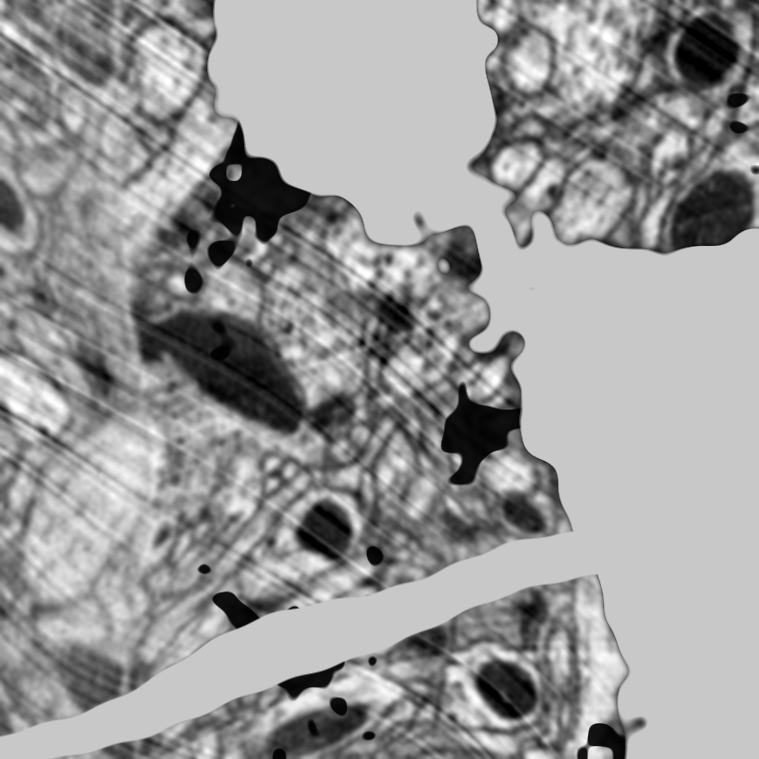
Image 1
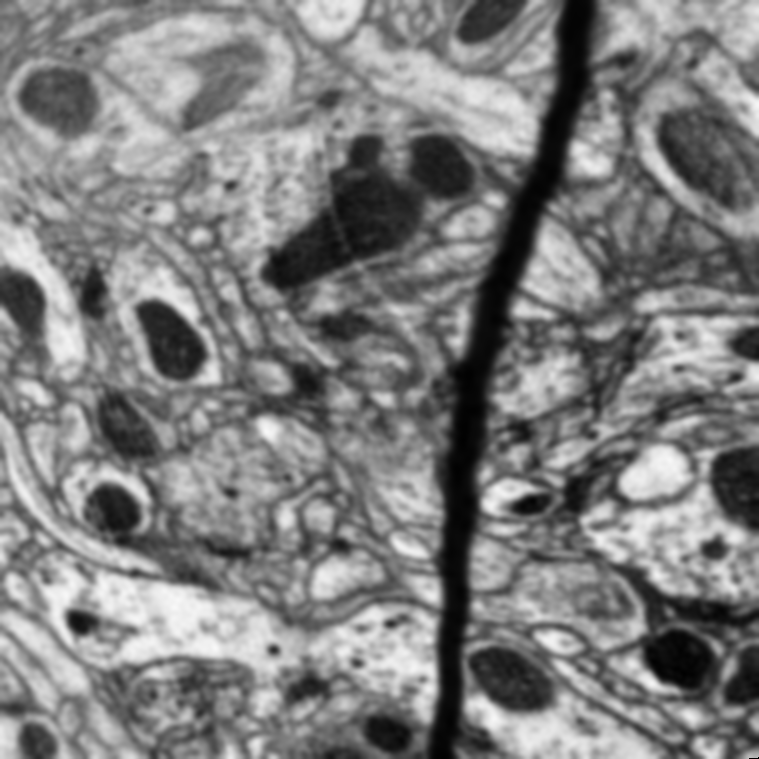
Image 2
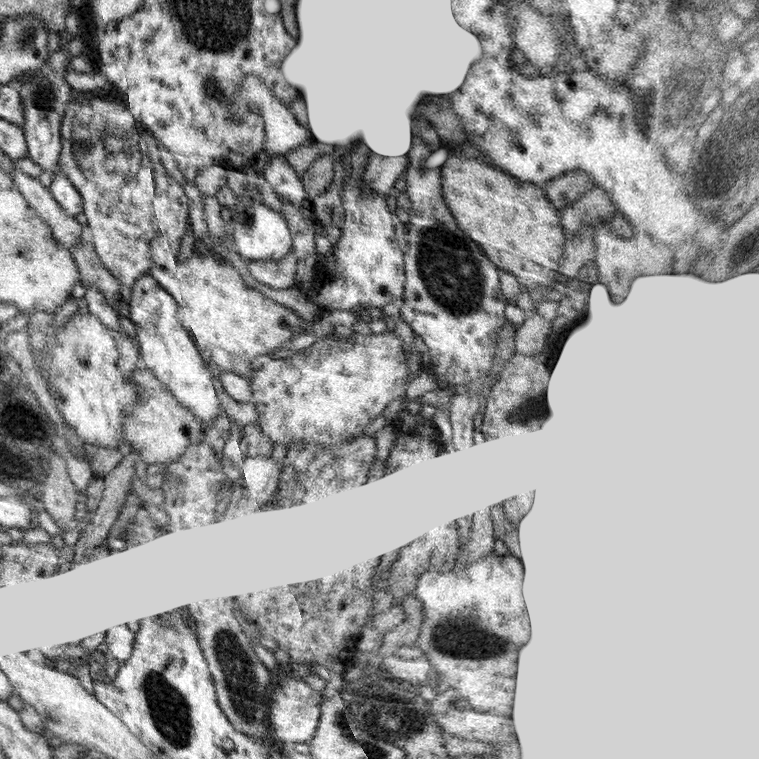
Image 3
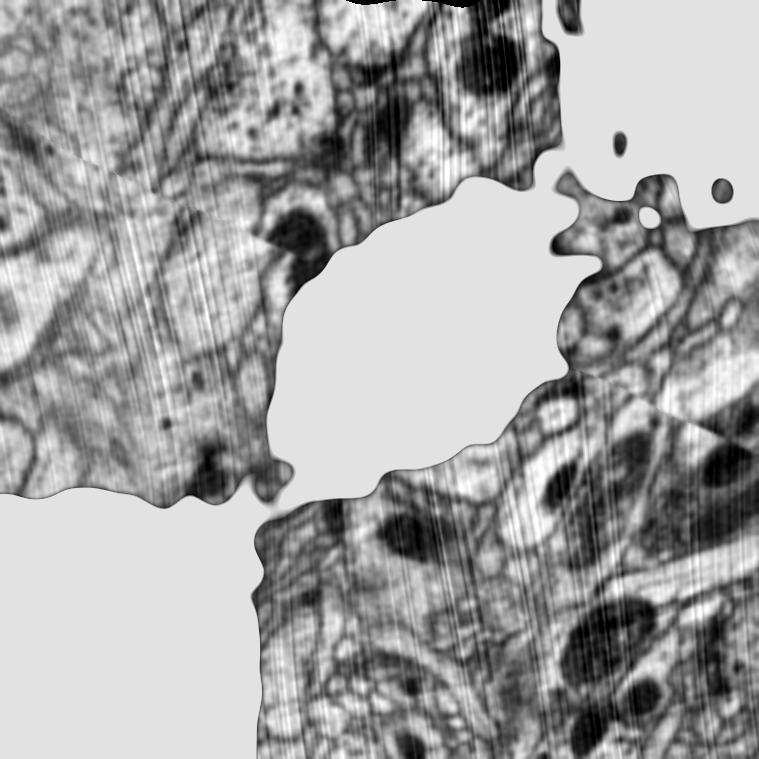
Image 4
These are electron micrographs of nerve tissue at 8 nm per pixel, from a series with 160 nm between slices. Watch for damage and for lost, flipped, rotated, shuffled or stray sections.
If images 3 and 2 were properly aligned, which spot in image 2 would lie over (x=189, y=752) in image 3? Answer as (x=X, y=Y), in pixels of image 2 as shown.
(x=55, y=602)

